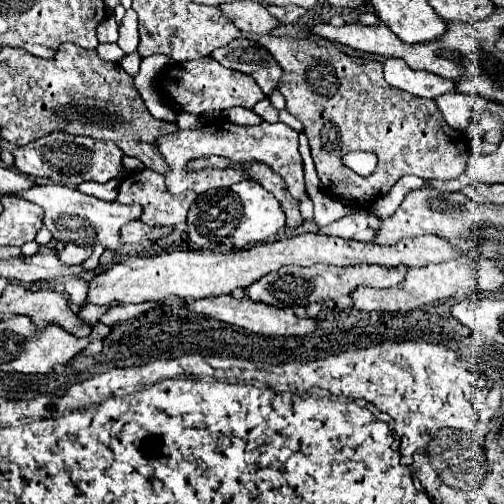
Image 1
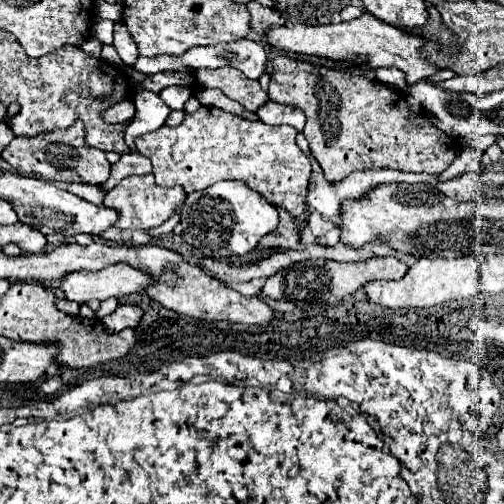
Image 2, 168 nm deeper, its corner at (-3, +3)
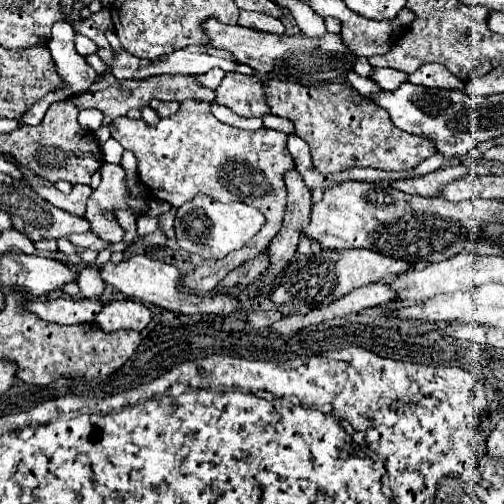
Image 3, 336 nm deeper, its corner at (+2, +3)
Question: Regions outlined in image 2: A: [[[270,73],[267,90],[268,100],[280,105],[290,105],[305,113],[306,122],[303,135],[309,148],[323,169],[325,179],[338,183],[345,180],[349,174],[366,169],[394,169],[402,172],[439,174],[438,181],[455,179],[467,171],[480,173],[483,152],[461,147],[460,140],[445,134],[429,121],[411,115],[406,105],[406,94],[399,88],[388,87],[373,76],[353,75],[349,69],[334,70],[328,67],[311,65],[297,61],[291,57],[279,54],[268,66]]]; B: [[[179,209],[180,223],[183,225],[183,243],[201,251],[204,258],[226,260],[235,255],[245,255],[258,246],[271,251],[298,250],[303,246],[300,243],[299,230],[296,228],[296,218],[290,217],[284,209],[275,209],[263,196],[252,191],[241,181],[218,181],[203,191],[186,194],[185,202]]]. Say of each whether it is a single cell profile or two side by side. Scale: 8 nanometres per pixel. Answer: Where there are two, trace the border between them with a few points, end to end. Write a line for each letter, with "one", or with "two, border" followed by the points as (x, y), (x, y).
A: two, border (461, 147), (453, 161), (439, 174)
B: two, border (278, 209), (277, 226), (267, 233), (257, 243), (258, 245)

